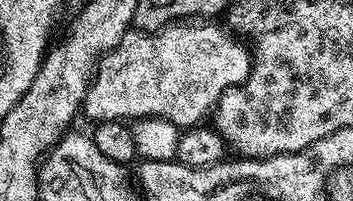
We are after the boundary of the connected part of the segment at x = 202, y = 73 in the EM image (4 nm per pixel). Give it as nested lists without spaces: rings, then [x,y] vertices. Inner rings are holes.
[[[174,23],[167,28],[159,29],[157,33],[126,33],[117,47],[99,60],[94,79],[90,82],[90,88],[86,90],[84,113],[87,113],[94,123],[163,117],[165,121],[179,127],[193,127],[199,124],[205,118],[202,116],[205,113],[207,116],[218,104],[225,89],[241,86],[250,74],[252,58],[249,48],[227,32],[221,24],[214,24],[218,23]]]

